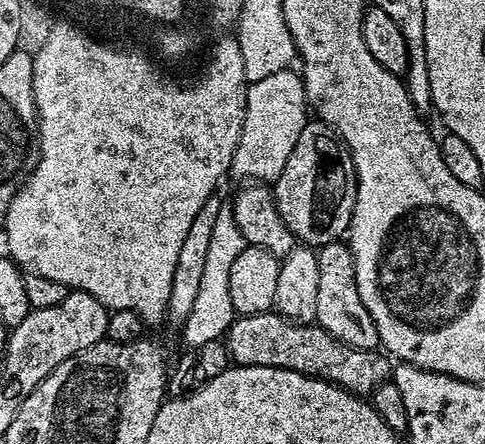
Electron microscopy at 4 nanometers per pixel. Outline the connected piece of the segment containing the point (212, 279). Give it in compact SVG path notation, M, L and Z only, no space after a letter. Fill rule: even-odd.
M222 208L219 217L215 219L215 229L211 235L211 244L207 248L203 277L199 283L199 292L195 295L195 305L191 307L191 316L180 327L181 334L185 337L186 347L196 348L203 344L221 342L229 325L233 322L235 311L231 304L231 267L239 257L239 252L246 248L243 232L239 232L239 224L235 224L232 209Z

